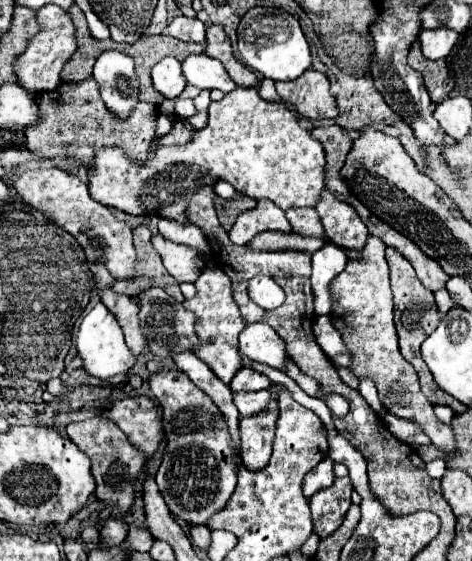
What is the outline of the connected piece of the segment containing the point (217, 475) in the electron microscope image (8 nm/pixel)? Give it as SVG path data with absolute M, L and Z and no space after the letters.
M159 370L149 380L151 392L163 410L165 450L155 476L159 492L171 514L187 524L205 526L211 514L227 506L237 486L237 448L231 442L227 422L211 398L199 390L181 370Z

